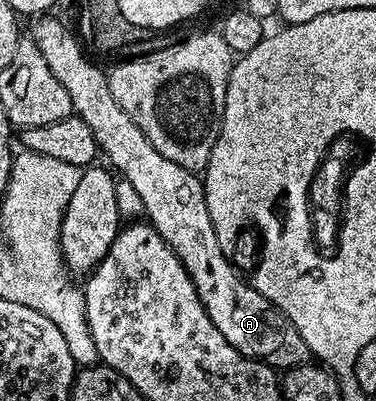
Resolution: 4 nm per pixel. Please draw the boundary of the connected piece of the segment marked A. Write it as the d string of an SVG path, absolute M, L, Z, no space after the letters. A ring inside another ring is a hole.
M41 16L34 21L37 23L31 31L33 43L47 60L47 66L59 84L63 84L67 96L71 96L73 114L81 118L87 128L91 128L97 149L106 158L104 161L120 175L123 182L125 177L126 184L137 193L149 225L159 232L159 236L163 236L175 256L179 256L183 268L187 268L195 284L195 292L199 292L199 300L207 316L211 316L211 324L219 328L219 333L227 339L231 348L243 356L272 366L278 372L306 365L311 355L295 324L291 324L282 310L264 298L246 279L244 282L237 275L238 267L223 252L219 236L215 236L215 224L211 224L211 212L207 212L202 175L155 152L151 140L143 136L139 124L135 124L135 120L131 120L131 116L119 108L115 96L111 96L108 73L104 69L101 71L88 58L90 55L83 49L74 31L72 34L59 19L49 17L53 16Z

